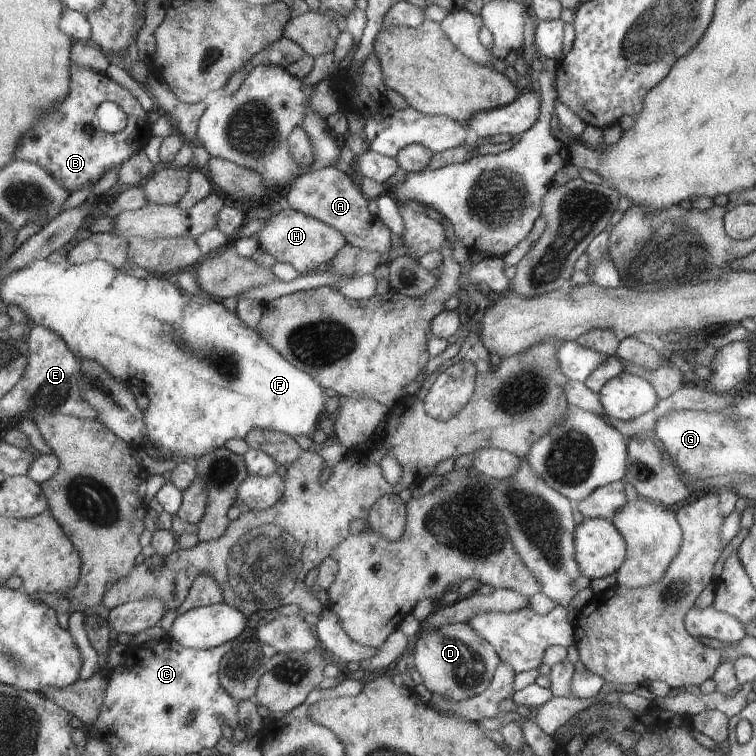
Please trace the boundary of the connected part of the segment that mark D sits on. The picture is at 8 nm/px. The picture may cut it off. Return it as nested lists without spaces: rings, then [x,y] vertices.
[[[469,623],[444,624],[438,630],[422,632],[410,663],[422,675],[424,686],[432,694],[448,700],[466,700],[489,689],[501,658],[493,644],[482,638]]]

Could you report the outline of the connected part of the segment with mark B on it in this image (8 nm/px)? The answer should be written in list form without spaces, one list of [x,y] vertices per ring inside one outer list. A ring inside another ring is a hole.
[[[70,64],[70,92],[68,96],[54,104],[54,112],[46,112],[46,118],[30,138],[22,136],[18,140],[18,149],[14,152],[14,161],[22,160],[38,164],[72,194],[88,185],[94,186],[100,178],[110,168],[122,166],[130,156],[143,150],[152,137],[151,122],[148,122],[148,114],[144,108],[138,104],[138,100],[132,96],[129,90],[116,84],[105,73],[90,70],[78,64]],[[110,101],[116,103],[122,108],[128,116],[128,124],[122,132],[117,134],[108,134],[92,130],[88,138],[88,128],[92,122],[86,122],[94,118],[96,108],[102,102]]]

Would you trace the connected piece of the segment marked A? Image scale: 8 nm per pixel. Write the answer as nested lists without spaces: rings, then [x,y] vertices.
[[[335,167],[318,168],[301,175],[285,189],[284,199],[288,207],[302,212],[319,222],[328,224],[345,235],[348,245],[378,254],[390,252],[391,231],[373,217],[368,210],[367,198],[362,194],[355,177]]]

